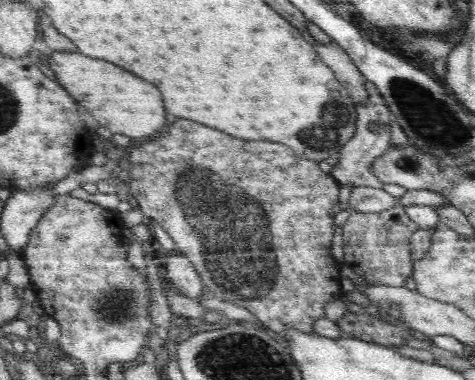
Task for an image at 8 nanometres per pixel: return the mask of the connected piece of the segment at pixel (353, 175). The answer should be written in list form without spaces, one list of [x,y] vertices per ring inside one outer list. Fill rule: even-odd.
[[[374,83],[368,84],[366,91],[368,91],[368,100],[364,101],[362,106],[359,104],[356,106],[355,135],[339,150],[339,162],[326,168],[340,188],[348,185],[352,187],[368,186],[370,188],[383,188],[382,186],[384,186],[384,182],[373,175],[372,166],[389,148],[392,134],[389,122],[392,119],[395,120],[395,116],[390,112],[388,104],[385,103],[384,97]]]

